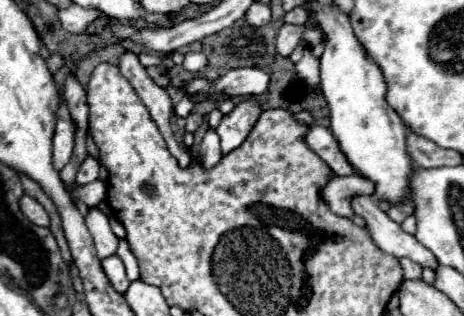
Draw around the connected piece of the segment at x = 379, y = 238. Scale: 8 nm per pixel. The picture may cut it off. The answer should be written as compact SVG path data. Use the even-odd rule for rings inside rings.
M368 195L352 197L352 209L366 221L366 229L372 241L388 255L408 257L422 267L436 267L438 261L430 249L426 249L414 235L402 231L398 223L394 223Z

